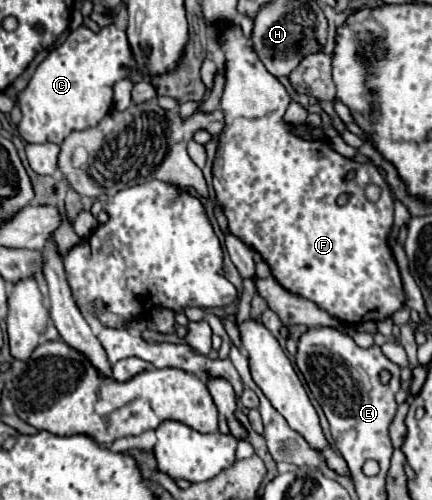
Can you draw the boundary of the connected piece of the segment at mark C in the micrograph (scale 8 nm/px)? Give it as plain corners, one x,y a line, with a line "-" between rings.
110,24
98,34
86,26
72,30
68,38
38,64
26,90
18,96
22,110
18,124
20,136
26,142
62,144
70,132
92,128
112,110
112,86
126,78
130,64
126,32
118,26

